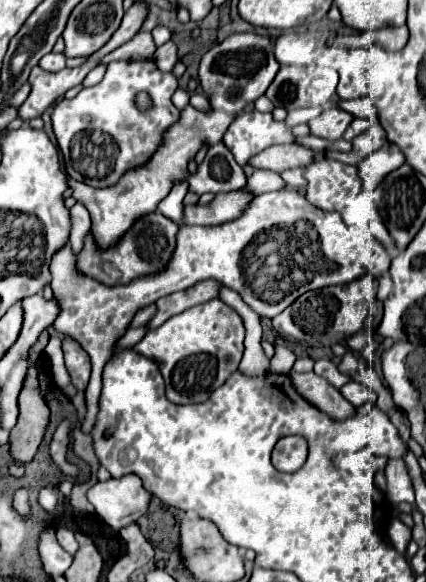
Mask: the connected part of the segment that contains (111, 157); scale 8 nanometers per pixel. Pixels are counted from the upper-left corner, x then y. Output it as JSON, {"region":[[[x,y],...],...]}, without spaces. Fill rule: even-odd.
{"region":[[[152,59],[112,61],[98,85],[82,89],[74,99],[58,101],[52,113],[52,127],[64,155],[66,173],[92,187],[108,187],[114,185],[124,171],[146,163],[158,149],[162,133],[180,117],[180,111],[172,103],[176,89],[176,77],[160,71]],[[138,91],[148,91],[154,99],[154,109],[148,113],[138,111],[134,103]]]}

